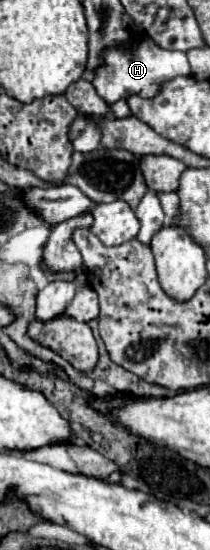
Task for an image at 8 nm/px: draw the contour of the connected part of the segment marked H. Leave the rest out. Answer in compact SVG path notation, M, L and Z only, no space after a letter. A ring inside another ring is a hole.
M141 38L139 44L133 50L105 50L103 54L105 66L95 72L93 86L97 94L105 102L115 102L115 100L125 100L131 94L139 94L141 98L151 98L159 92L161 84L177 78L177 76L189 76L189 62L185 52L175 52L175 50L163 50L151 38Z

